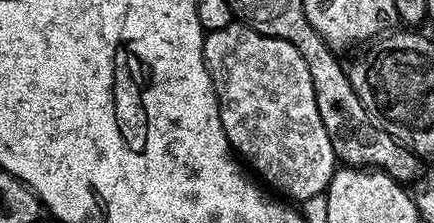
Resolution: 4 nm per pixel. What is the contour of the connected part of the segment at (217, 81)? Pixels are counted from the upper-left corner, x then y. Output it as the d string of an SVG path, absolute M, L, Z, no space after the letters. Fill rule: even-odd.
M237 20L231 22L228 28L209 31L203 37L202 47L218 97L220 124L228 136L231 151L241 156L245 165L255 175L258 173L257 177L267 187L275 186L280 193L287 194L282 196L295 198L290 199L295 203L304 204L310 198L325 195L330 181L334 179L336 159L332 140L324 128L324 120L320 120L316 88L312 86L312 75L308 72L304 56L300 56L300 52L296 52L288 40L264 36Z

